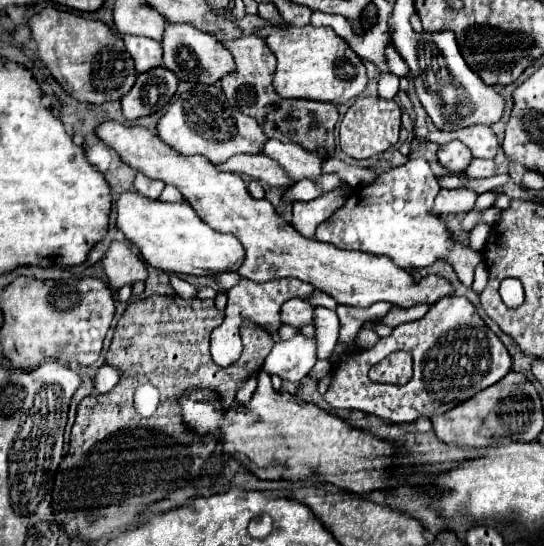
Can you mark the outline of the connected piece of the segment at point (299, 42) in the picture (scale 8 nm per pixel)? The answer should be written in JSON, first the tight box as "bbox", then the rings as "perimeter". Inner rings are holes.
{"bbox":[266,28,368,104],"perimeter":[[[276,28],[266,36],[266,46],[278,60],[274,74],[274,88],[282,98],[306,98],[318,102],[344,104],[356,98],[368,84],[362,60],[348,48],[348,44],[332,28]]]}

